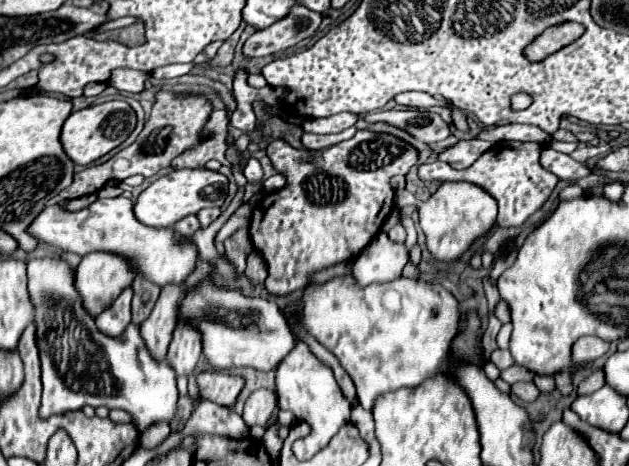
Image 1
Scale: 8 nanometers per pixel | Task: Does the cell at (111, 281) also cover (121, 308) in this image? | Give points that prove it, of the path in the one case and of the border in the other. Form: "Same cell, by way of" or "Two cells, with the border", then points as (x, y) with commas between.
Two cells, with the border (95, 319), (117, 299), (117, 296), (125, 288), (132, 287)

